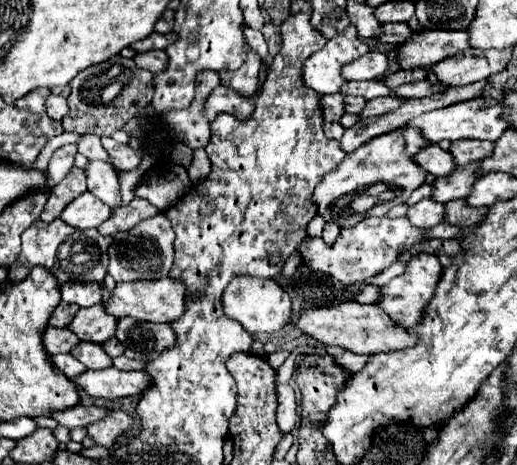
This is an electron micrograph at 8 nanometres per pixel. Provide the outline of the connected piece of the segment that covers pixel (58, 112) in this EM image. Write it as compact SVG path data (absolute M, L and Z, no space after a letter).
M51 95L51 97L47 99L45 107L47 107L47 115L49 115L51 119L57 119L57 121L61 121L61 119L67 115L67 111L69 111L67 99L65 99L65 97L57 97L57 95Z

